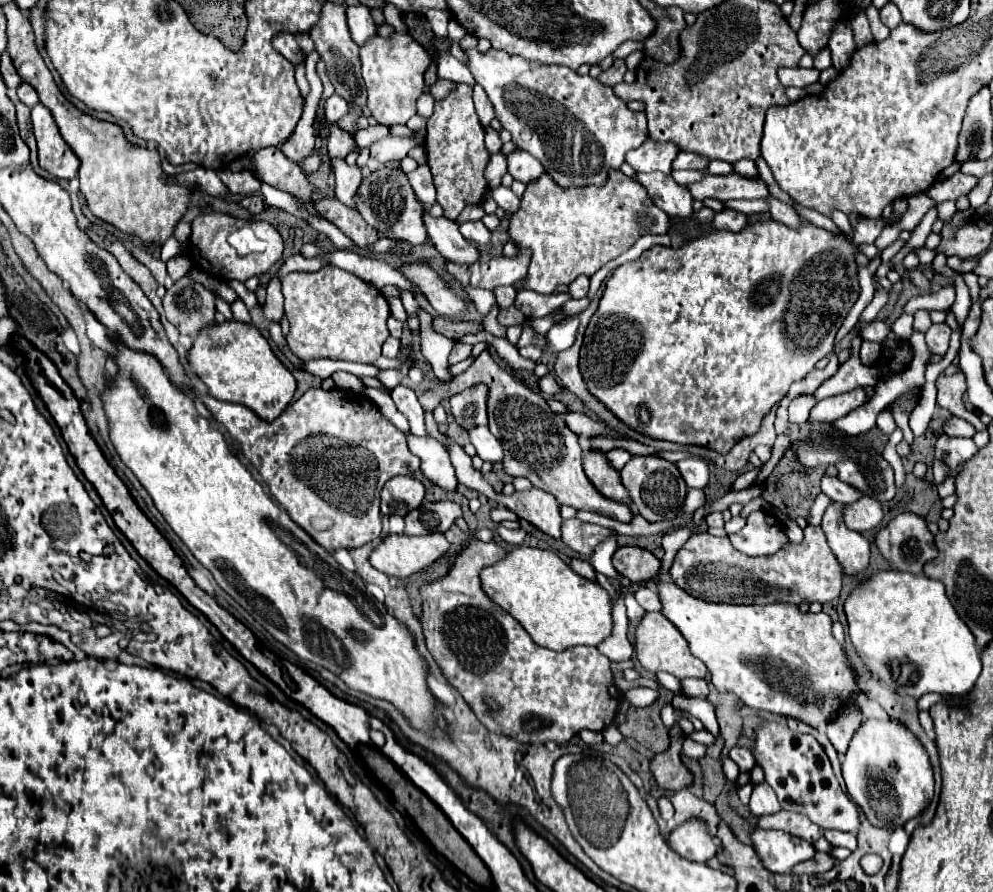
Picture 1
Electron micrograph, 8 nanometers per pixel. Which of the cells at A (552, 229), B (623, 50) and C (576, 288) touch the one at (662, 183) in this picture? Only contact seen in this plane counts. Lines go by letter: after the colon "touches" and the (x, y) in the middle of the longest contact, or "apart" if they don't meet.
A: touches (653, 201)
B: apart
C: apart

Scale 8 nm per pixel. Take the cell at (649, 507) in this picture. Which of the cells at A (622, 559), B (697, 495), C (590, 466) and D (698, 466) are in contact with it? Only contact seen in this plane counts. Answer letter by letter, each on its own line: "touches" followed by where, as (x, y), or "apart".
A: apart
B: touches (684, 501)
C: touches (626, 489)
D: touches (681, 476)

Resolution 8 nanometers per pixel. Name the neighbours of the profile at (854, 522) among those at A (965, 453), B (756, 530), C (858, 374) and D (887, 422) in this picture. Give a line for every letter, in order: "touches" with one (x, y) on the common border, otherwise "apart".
A: apart
B: apart
C: apart
D: apart

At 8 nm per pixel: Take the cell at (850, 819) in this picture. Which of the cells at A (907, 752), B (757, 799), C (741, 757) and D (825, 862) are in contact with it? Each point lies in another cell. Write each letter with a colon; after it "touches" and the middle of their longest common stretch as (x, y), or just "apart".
A: touches (851, 800)
B: touches (775, 794)
C: touches (753, 755)
D: apart

